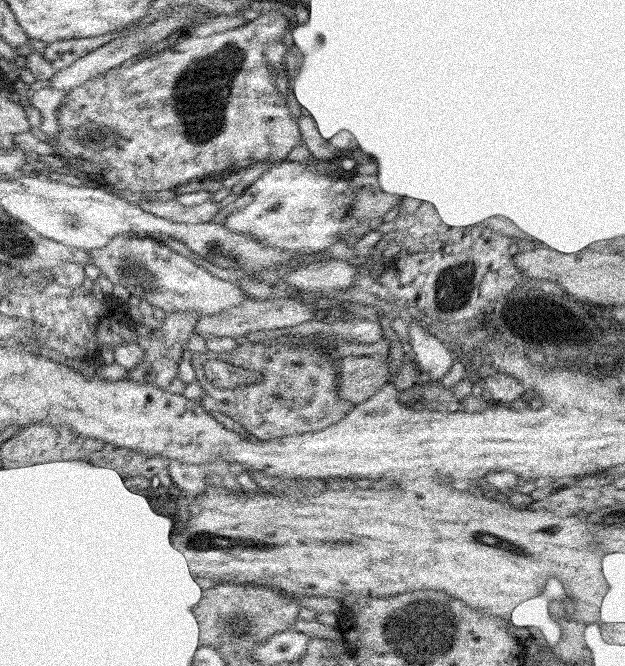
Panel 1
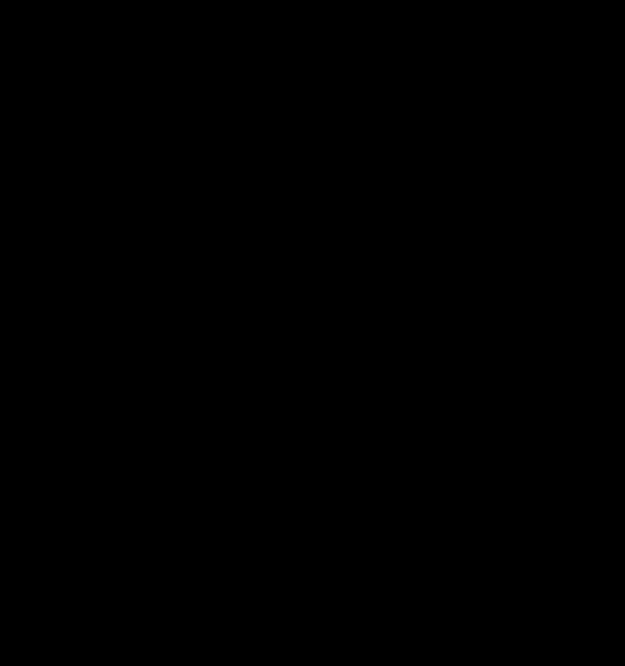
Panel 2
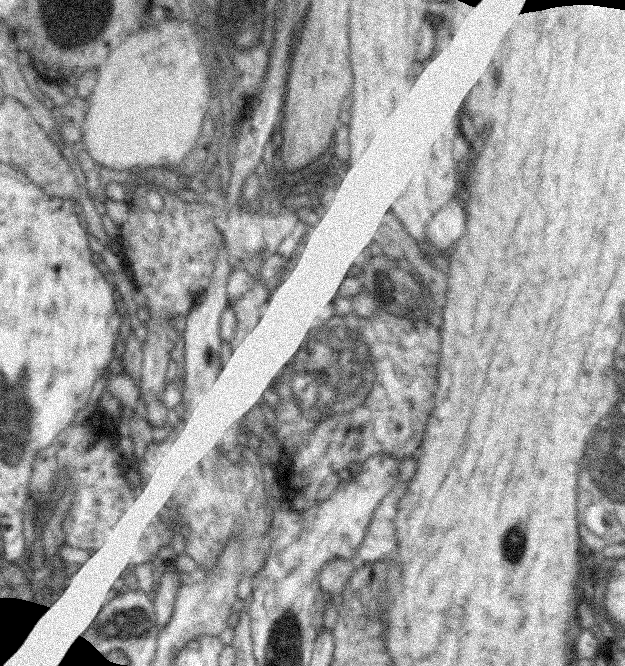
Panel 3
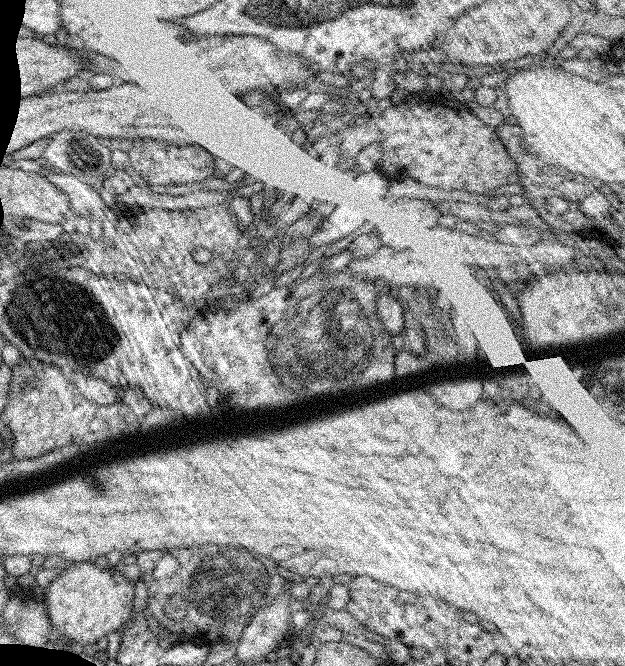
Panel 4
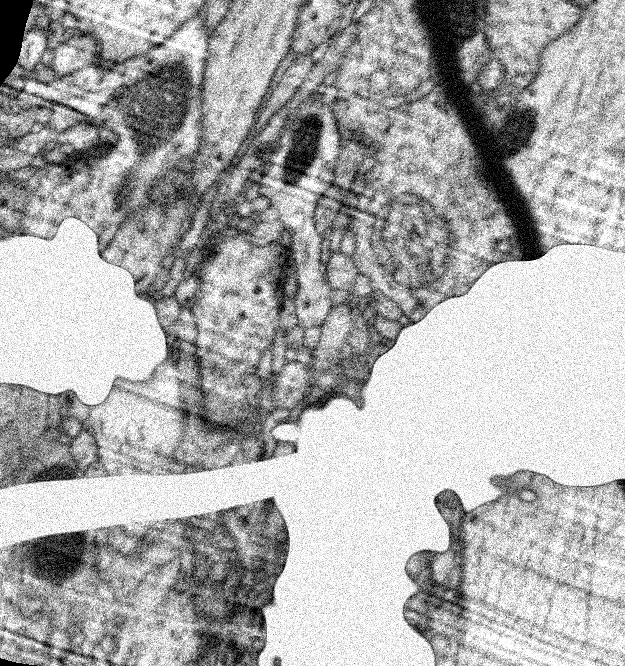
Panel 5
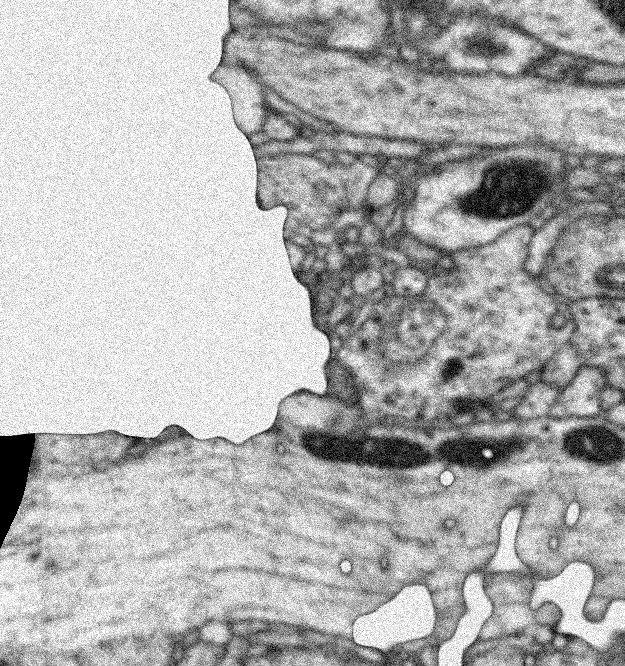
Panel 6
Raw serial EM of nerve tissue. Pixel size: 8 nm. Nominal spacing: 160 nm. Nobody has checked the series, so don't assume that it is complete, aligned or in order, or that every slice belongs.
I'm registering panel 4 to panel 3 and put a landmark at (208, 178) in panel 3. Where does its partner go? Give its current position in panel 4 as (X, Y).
(529, 196)

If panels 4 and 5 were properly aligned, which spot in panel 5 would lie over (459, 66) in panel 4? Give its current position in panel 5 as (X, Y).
(152, 278)

